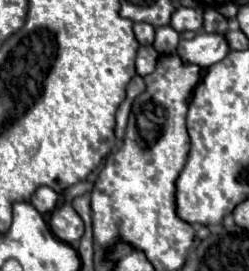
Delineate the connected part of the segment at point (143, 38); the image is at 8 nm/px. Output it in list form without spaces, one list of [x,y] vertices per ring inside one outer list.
[[[135,23],[135,25],[133,25],[133,31],[135,31],[135,39],[137,39],[141,45],[153,45],[155,27],[151,27],[149,23]]]

